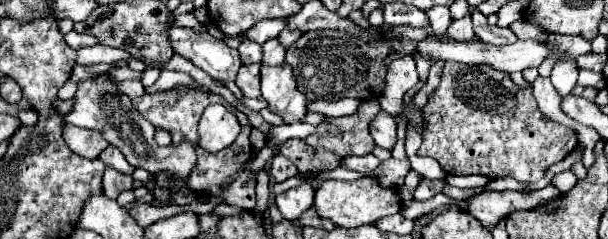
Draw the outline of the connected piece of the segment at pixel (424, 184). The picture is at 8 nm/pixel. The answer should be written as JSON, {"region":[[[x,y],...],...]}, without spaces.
{"region":[[[424,179],[417,186],[414,199],[418,201],[428,200],[436,194],[441,193],[445,184],[446,181],[443,179]]]}

